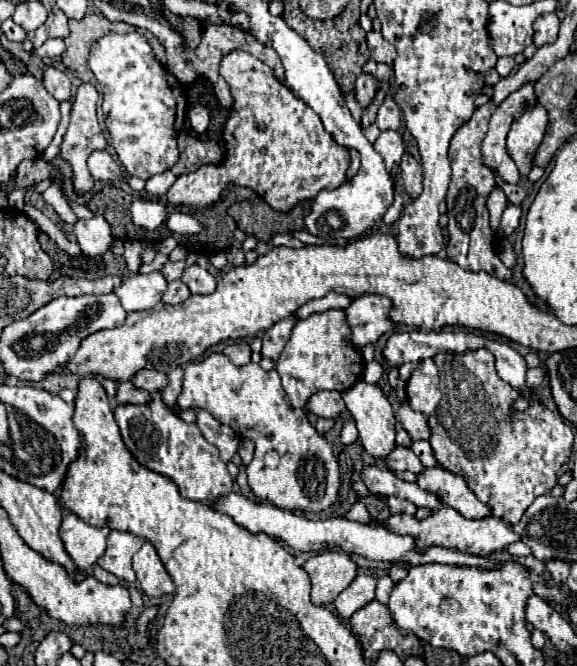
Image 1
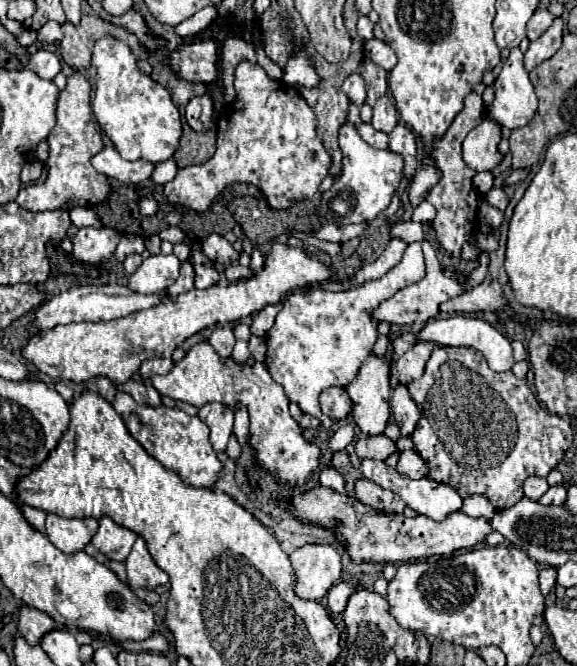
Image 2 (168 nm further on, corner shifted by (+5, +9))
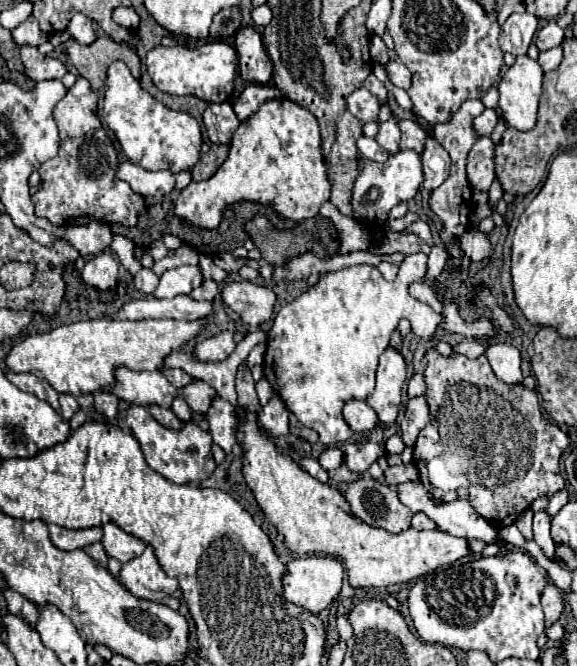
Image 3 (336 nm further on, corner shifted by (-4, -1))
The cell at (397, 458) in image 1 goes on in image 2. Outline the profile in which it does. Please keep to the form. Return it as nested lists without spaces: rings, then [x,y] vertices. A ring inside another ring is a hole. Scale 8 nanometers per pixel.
[[[366,436],[356,442],[356,454],[360,458],[372,458],[372,460],[386,460],[390,454],[400,452],[396,448],[396,442],[388,436]]]

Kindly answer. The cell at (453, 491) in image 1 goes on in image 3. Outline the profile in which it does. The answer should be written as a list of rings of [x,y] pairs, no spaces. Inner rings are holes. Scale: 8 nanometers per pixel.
[[[399,464],[399,466],[389,466],[385,472],[385,482],[387,484],[401,484],[407,482],[409,478],[417,478],[417,468],[413,464]]]

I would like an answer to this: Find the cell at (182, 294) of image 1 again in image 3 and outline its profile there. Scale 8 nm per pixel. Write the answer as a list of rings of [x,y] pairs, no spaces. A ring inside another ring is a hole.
[[[205,280],[203,286],[199,286],[191,292],[191,298],[193,300],[213,300],[217,294],[219,294],[219,284],[213,280]]]

